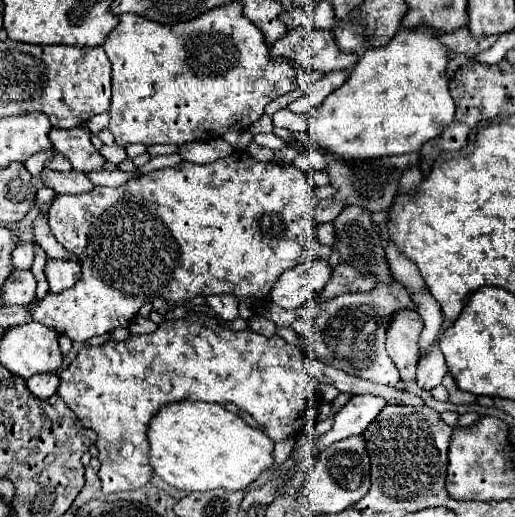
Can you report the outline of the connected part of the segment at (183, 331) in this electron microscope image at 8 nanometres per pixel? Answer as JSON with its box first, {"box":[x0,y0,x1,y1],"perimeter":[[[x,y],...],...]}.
{"box":[59,313,317,493],"perimeter":[[[201,313],[201,319],[197,315],[189,315],[185,319],[179,319],[179,321],[163,321],[155,333],[149,333],[149,335],[129,335],[125,341],[121,343],[115,343],[115,341],[109,341],[105,345],[99,345],[99,347],[91,347],[91,345],[85,345],[77,357],[69,363],[69,367],[65,371],[61,371],[61,383],[59,383],[59,397],[67,403],[67,407],[75,413],[77,421],[81,423],[81,427],[87,427],[87,429],[93,429],[97,433],[97,441],[95,441],[95,447],[99,449],[99,455],[97,459],[101,461],[101,469],[99,469],[99,477],[103,481],[103,491],[105,493],[115,493],[115,491],[131,491],[131,489],[139,489],[143,487],[149,479],[151,479],[151,465],[149,465],[149,443],[147,443],[147,423],[149,419],[159,411],[159,407],[167,405],[167,403],[173,403],[173,401],[183,401],[183,399],[191,399],[191,401],[213,401],[213,403],[235,403],[239,409],[247,411],[261,427],[263,427],[263,433],[279,443],[287,437],[293,437],[295,433],[289,429],[285,431],[287,427],[291,427],[291,423],[295,421],[295,417],[303,415],[305,407],[309,401],[317,399],[317,379],[311,377],[305,367],[303,367],[303,361],[301,361],[301,351],[289,343],[283,341],[283,337],[279,335],[273,335],[271,339],[259,335],[259,333],[253,333],[251,329],[245,329],[245,331],[231,331],[231,329],[225,329],[219,325],[219,321],[213,317],[213,315],[207,315],[207,313]]]}

